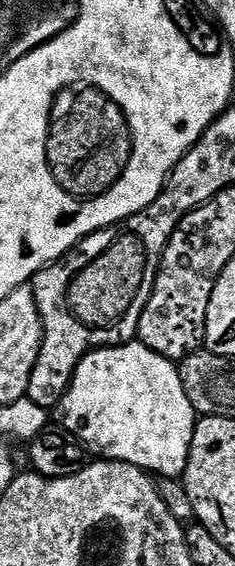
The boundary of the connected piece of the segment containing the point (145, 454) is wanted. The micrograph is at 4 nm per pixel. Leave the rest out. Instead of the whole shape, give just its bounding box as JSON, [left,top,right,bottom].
[55,340,199,479]

